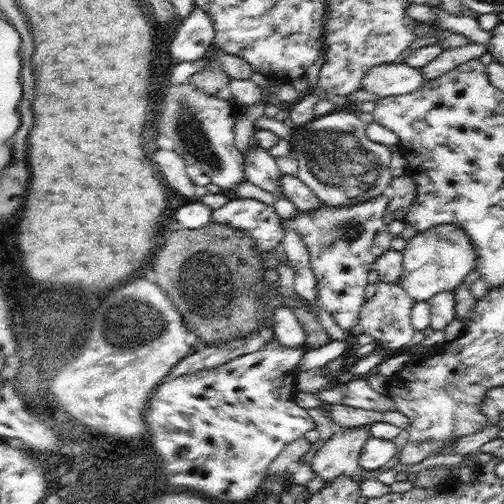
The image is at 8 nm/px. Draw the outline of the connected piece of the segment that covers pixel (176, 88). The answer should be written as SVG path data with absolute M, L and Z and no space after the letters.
M185 80L181 84L169 82L163 90L163 98L157 102L159 108L159 136L169 136L173 140L173 150L183 158L187 166L197 166L201 174L211 178L211 184L219 186L221 192L229 192L245 180L245 160L235 148L235 118L243 108L233 98L217 98L203 92L197 84Z

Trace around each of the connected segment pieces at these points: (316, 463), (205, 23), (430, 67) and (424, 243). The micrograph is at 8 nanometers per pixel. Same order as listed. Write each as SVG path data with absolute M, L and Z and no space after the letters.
M337 426L335 434L327 438L313 454L309 462L311 470L325 482L335 480L337 476L343 474L359 478L363 470L359 468L357 458L369 438L371 430L365 426L353 426L353 428Z
M193 8L191 14L181 22L169 50L165 52L165 58L173 64L181 62L193 62L205 56L215 40L215 28L213 20L203 12L201 8Z
M471 44L471 46L463 46L463 48L455 48L455 50L443 50L433 62L421 66L421 78L433 80L439 78L441 74L457 68L459 64L467 64L471 58L479 58L483 52L487 52L487 48L483 48L481 44Z
M437 226L415 234L403 254L403 274L397 278L397 286L413 298L413 302L429 302L435 294L455 292L463 278L475 270L475 250L469 242L469 236L455 226Z

